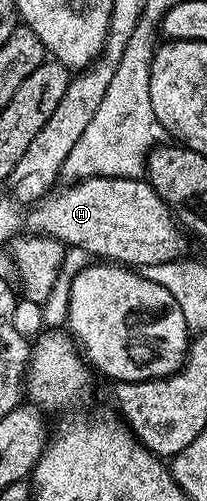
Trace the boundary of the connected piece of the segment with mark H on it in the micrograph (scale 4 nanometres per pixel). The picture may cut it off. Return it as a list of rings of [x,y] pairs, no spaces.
[[[88,178],[62,186],[61,189],[62,191],[57,189],[45,195],[28,208],[29,216],[26,217],[25,223],[30,227],[30,232],[55,239],[69,249],[78,247],[89,255],[97,255],[93,257],[98,260],[128,265],[133,269],[140,269],[143,265],[159,265],[182,258],[186,254],[186,236],[182,228],[168,205],[159,197],[159,193],[155,193],[153,186],[144,178]]]

